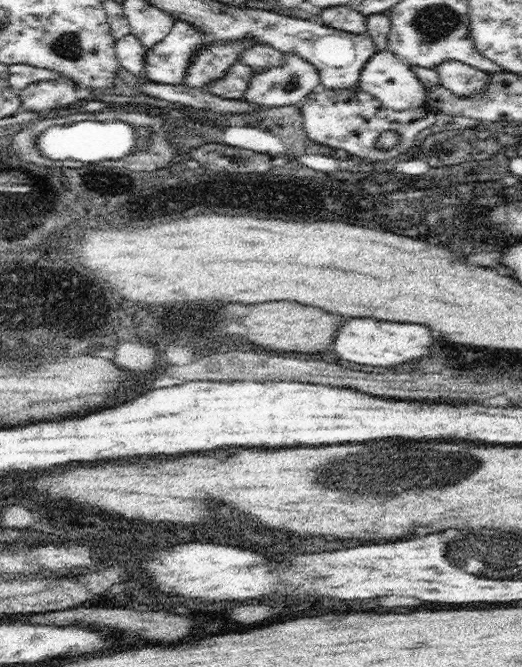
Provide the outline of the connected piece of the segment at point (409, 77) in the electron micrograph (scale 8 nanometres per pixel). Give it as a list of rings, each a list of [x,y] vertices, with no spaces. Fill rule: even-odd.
[[[389,49],[377,50],[376,54],[370,57],[361,70],[357,85],[364,92],[377,98],[386,108],[397,111],[421,107],[425,104],[427,95],[425,86],[420,82],[411,65]]]

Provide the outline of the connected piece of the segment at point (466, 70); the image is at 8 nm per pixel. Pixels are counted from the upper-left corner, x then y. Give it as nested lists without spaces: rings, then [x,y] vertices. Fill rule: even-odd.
[[[445,60],[435,69],[439,74],[439,84],[456,96],[472,96],[481,93],[489,81],[488,72],[459,60]]]

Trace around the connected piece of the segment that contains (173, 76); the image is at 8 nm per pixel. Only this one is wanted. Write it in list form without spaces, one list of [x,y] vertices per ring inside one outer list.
[[[175,18],[170,34],[147,49],[145,77],[155,83],[180,85],[193,63],[191,58],[208,43],[195,26]]]

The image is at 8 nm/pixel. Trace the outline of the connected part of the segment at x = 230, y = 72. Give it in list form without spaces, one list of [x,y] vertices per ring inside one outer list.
[[[238,60],[226,69],[226,74],[211,82],[206,89],[222,98],[241,99],[244,98],[248,83],[254,73],[257,72]]]

